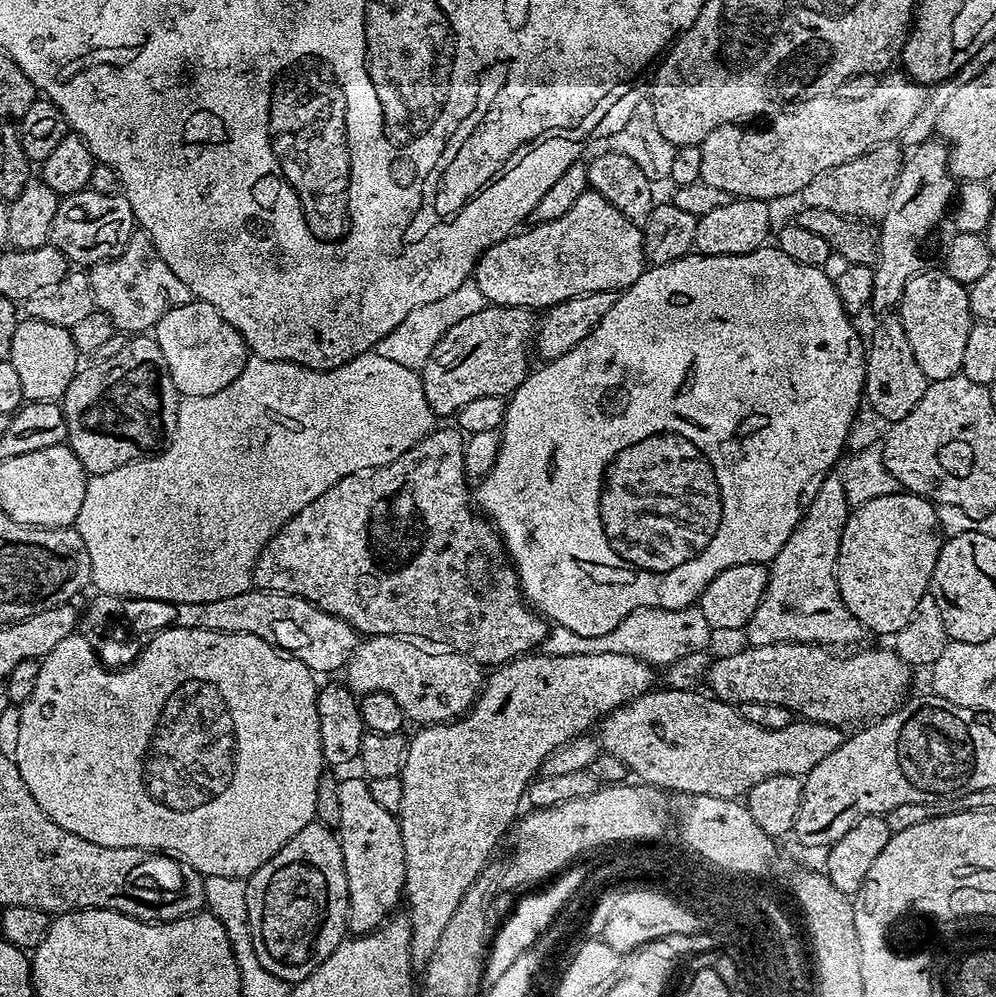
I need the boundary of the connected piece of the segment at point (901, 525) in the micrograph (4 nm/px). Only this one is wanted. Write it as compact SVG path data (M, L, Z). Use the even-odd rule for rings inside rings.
M903 490L886 494L882 498L870 498L870 502L857 504L849 511L848 521L842 530L840 553L836 563L836 581L842 602L862 622L869 633L895 637L910 622L918 602L929 591L932 571L938 562L942 543L940 518L937 505L925 496L915 496Z

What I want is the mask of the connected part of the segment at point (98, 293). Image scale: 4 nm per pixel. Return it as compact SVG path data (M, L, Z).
M133 231L128 244L111 260L102 260L87 269L88 285L92 291L92 303L110 318L113 329L120 334L144 334L155 329L156 324L170 310L193 299L192 292L162 262L158 250L145 232Z

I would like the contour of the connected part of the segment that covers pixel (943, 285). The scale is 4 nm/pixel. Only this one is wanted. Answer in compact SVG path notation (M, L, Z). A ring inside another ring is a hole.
M936 268L929 272L921 270L914 278L910 278L898 305L898 315L902 326L906 326L906 338L910 338L914 358L930 382L961 375L966 334L970 334L974 319L968 301L968 288L950 278L948 272Z

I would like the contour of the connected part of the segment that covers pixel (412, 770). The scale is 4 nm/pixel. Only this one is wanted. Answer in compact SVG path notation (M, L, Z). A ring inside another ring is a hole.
M525 654L522 656L517 656L515 660L510 660L506 664L502 664L491 669L492 672L487 673L486 679L483 681L480 694L476 697L476 703L464 713L463 716L449 720L443 724L426 724L415 729L416 733L410 736L408 740L408 750L404 753L404 764L400 767L400 782L402 784L402 806L398 813L398 819L400 822L400 833L402 834L402 846L404 847L404 857L406 858L406 878L404 879L404 896L406 897L406 908L408 904L408 909L406 909L406 915L408 918L408 923L412 925L412 937L410 938L410 954L412 955L412 966L413 969L423 970L427 964L430 962L430 954L434 954L434 949L438 946L438 938L442 938L442 930L446 930L446 925L449 924L450 918L454 918L454 910L458 910L458 906L462 902L462 898L466 894L466 890L474 881L478 879L485 871L484 868L488 864L488 859L492 856L492 851L496 848L496 843L505 836L506 833L513 827L514 821L517 819L518 813L521 811L520 800L522 804L522 797L528 791L528 785L532 783L534 777L541 771L542 765L552 751L554 751L558 746L562 746L568 740L573 740L576 736L583 736L589 731L588 727L595 725L597 721L608 715L618 706L628 703L628 701L635 698L635 696L640 696L642 693L649 691L653 687L652 684L652 670L654 670L653 665L645 660L641 660L638 657L627 656L626 654L566 654L565 656L548 656L545 654Z

